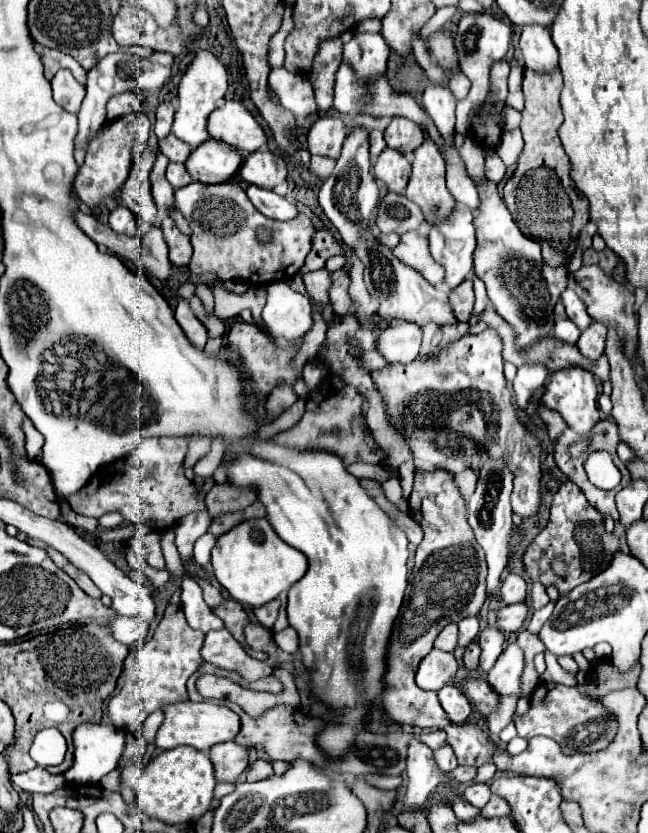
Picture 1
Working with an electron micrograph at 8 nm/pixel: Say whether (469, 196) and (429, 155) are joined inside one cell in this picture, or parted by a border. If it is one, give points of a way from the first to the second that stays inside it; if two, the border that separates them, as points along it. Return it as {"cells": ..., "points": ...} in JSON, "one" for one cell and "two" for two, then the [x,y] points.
{"cells":"two","points":[[444,156],[446,163],[445,179],[447,182],[447,187],[450,191],[450,194],[452,194],[452,196],[456,199],[458,205]]}

